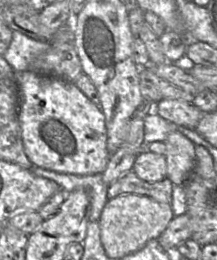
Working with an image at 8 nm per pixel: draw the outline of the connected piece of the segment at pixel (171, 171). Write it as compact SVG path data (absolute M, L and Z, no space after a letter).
M178 130L171 132L164 144L167 179L173 185L183 185L195 166L197 145Z

